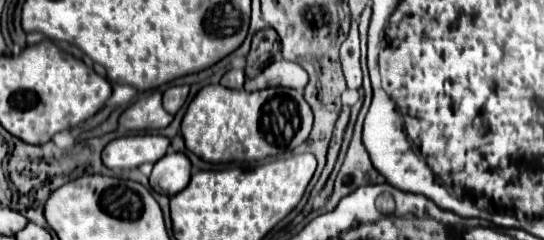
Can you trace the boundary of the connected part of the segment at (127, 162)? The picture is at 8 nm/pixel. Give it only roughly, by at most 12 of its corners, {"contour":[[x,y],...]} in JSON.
{"contour":[[122,136],[112,140],[102,162],[138,168],[168,152],[166,136]]}

